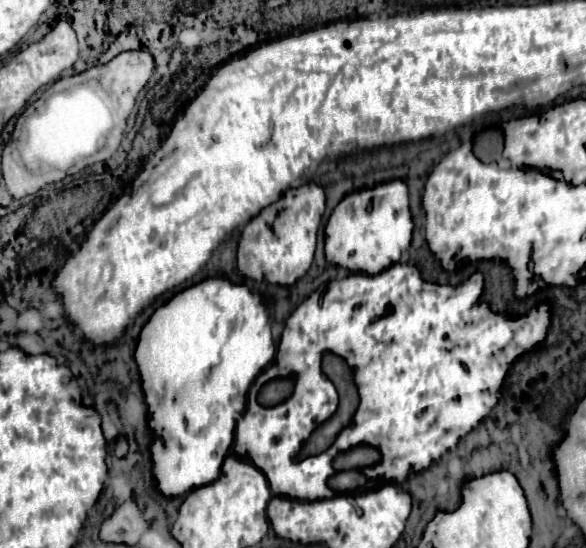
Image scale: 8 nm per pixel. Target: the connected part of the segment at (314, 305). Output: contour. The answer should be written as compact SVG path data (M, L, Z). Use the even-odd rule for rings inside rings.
M392 265L374 277L348 275L346 279L330 281L320 287L288 315L280 333L276 361L262 373L262 379L290 377L296 373L298 377L294 381L292 397L276 407L270 407L268 413L260 415L260 421L238 421L232 451L238 457L248 459L266 475L274 495L298 501L330 499L334 495L328 489L328 479L334 475L332 459L356 445L370 445L378 449L382 457L374 467L364 469L368 479L366 487L402 483L410 475L428 469L442 457L442 453L454 449L456 443L490 413L512 361L528 351L528 347L536 347L536 343L544 339L544 331L548 331L548 305L540 305L518 321L512 321L506 315L490 313L484 303L478 305L482 285L482 273L474 273L466 283L450 287L422 281L418 269L412 265ZM324 351L340 355L354 371L360 407L356 409L352 423L338 433L336 441L322 455L308 457L298 463L296 453L302 443L310 437L312 429L330 419L338 407L338 391L320 369L320 357Z

